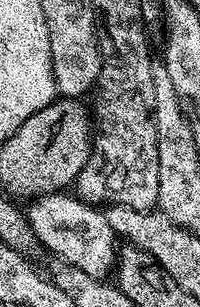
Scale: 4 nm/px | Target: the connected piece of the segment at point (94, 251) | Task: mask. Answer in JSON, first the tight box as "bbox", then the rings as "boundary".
{"bbox":[24,193,116,279],"boundary":[[[57,193],[37,196],[31,202],[30,208],[25,208],[24,214],[26,220],[32,225],[32,229],[36,233],[39,243],[47,252],[51,251],[55,256],[55,260],[72,265],[76,269],[80,269],[84,273],[88,273],[92,277],[102,279],[106,274],[111,274],[112,268],[116,263],[116,247],[114,251],[114,243],[116,244],[116,236],[112,225],[108,225],[105,214],[97,206],[83,203],[81,199],[70,193]]]}

